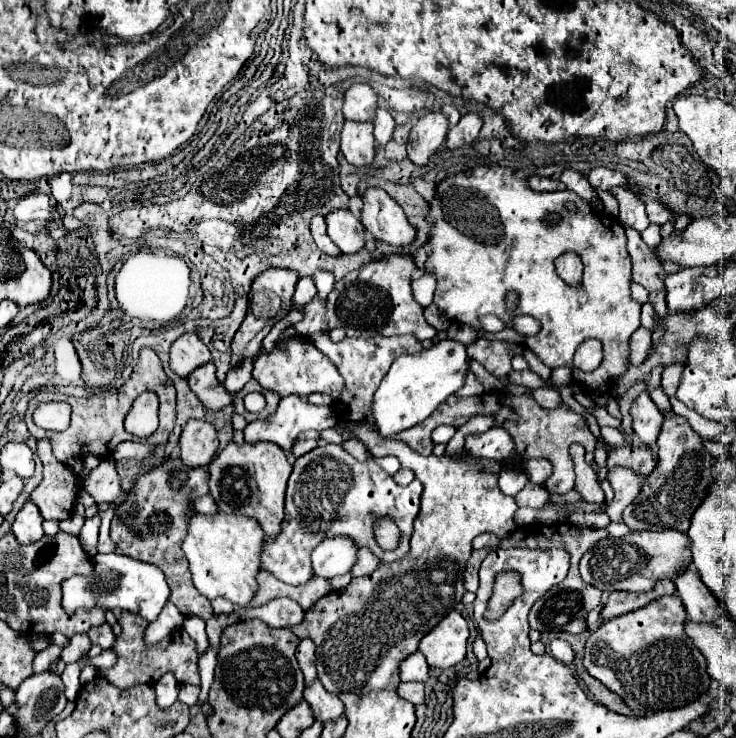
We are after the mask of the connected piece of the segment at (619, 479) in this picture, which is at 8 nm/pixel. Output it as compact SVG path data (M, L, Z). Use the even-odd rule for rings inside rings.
M618 468L608 472L608 480L614 488L614 498L606 502L606 514L610 516L610 520L620 522L622 510L638 496L640 486L644 484L644 478L640 474L634 474L628 468Z

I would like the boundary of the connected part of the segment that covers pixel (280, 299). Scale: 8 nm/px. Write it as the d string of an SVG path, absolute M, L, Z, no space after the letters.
M284 268L266 270L256 278L256 282L252 284L252 290L250 290L248 314L232 340L232 366L234 368L240 366L246 358L254 356L260 348L260 342L266 338L266 334L272 330L272 326L288 314L288 310L292 306L292 294L294 294L296 282L298 282L296 272L284 270Z

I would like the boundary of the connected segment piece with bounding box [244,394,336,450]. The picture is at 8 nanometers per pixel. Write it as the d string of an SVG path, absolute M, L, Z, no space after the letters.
M290 394L280 400L280 406L274 414L272 420L256 420L244 428L244 438L248 444L258 444L258 442L274 442L284 450L290 450L294 440L298 438L300 432L310 430L310 428L332 428L336 424L336 414L332 406L314 406L306 398L298 394Z

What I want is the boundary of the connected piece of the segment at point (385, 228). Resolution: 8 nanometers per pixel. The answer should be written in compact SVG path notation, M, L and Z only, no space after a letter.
M368 188L362 194L362 202L362 224L376 240L396 248L408 246L416 240L416 228L382 188Z

